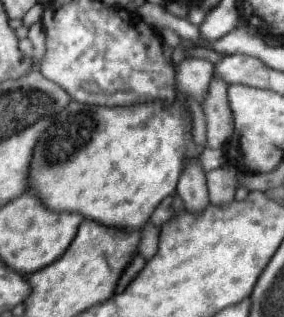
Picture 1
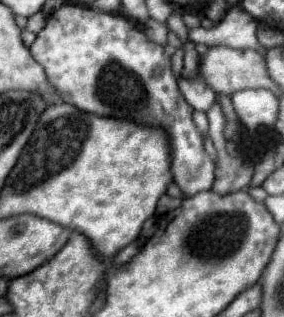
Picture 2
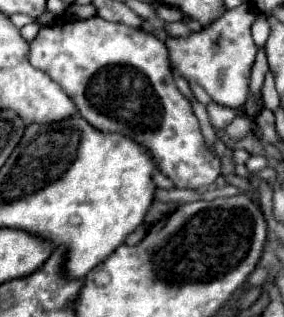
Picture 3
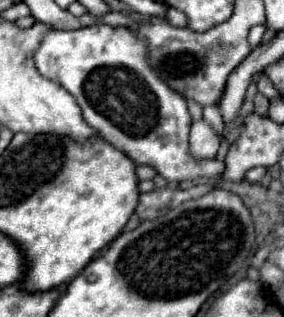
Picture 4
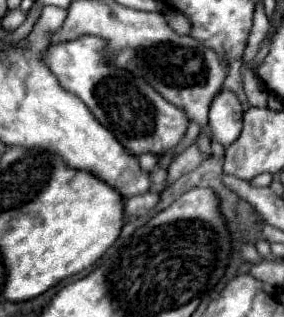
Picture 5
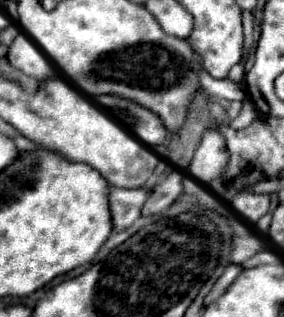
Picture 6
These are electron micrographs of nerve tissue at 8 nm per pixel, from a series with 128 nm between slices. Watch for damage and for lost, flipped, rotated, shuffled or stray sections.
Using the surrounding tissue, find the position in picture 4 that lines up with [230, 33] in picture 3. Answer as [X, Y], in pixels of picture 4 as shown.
[228, 31]

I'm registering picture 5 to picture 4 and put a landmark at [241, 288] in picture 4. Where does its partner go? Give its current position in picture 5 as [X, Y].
[244, 290]

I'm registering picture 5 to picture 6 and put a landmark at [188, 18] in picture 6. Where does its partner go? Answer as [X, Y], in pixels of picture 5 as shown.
[190, 14]

